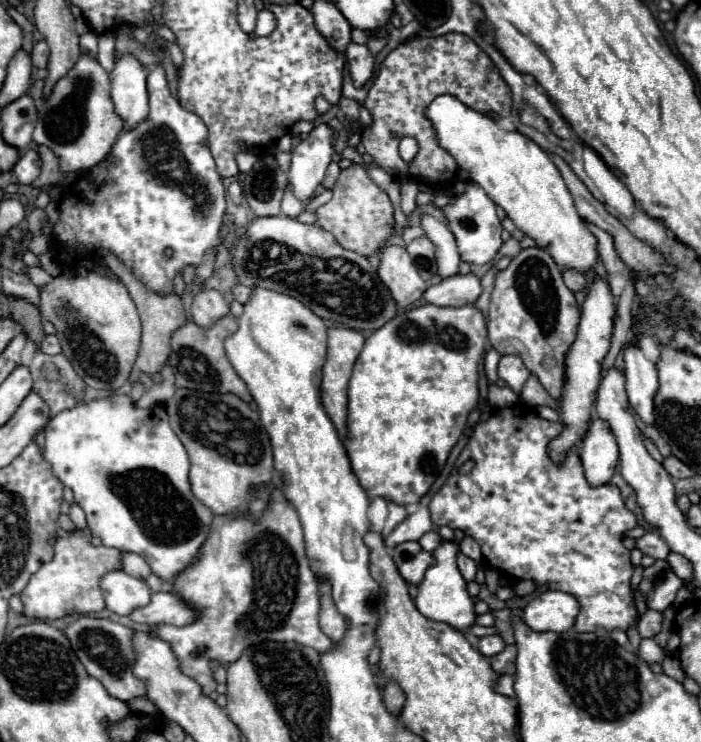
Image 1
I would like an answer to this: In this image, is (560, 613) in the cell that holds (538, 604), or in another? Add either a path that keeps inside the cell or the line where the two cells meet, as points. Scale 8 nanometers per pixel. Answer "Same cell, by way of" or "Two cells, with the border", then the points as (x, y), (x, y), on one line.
Same cell, by way of (550, 606)

